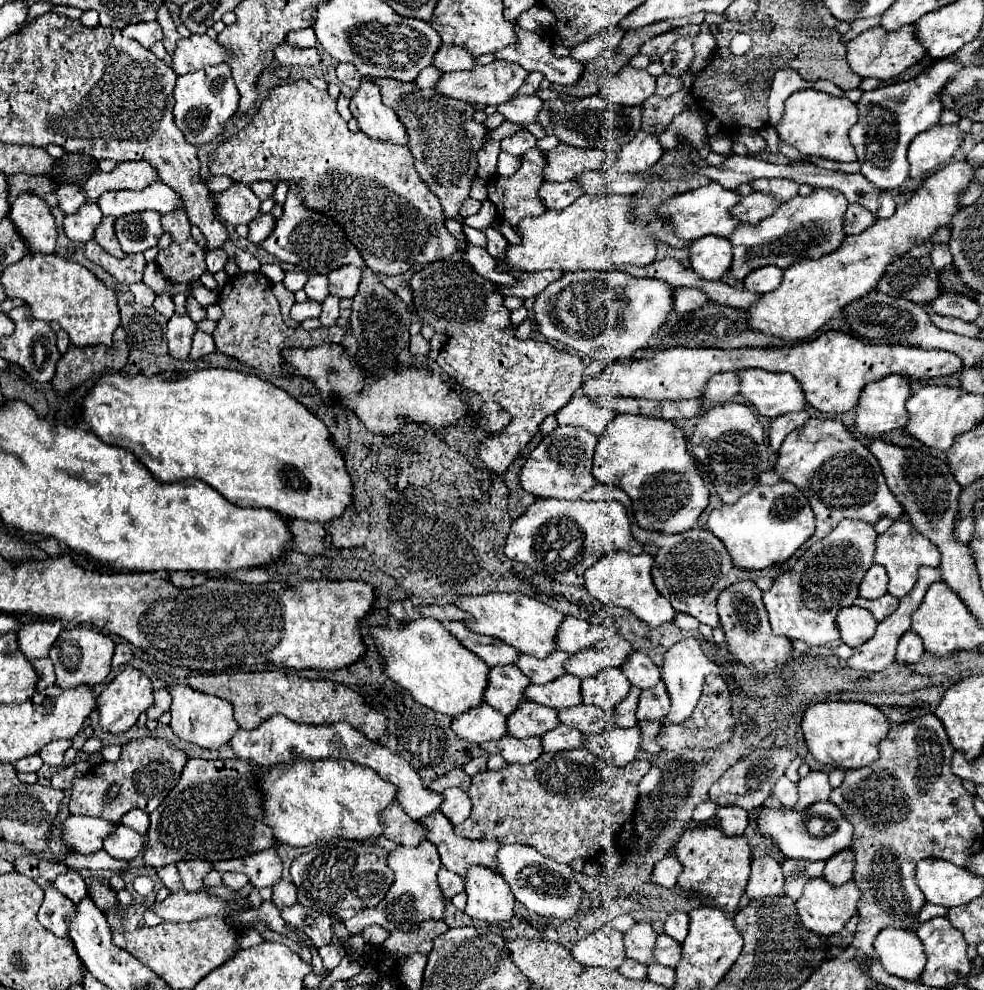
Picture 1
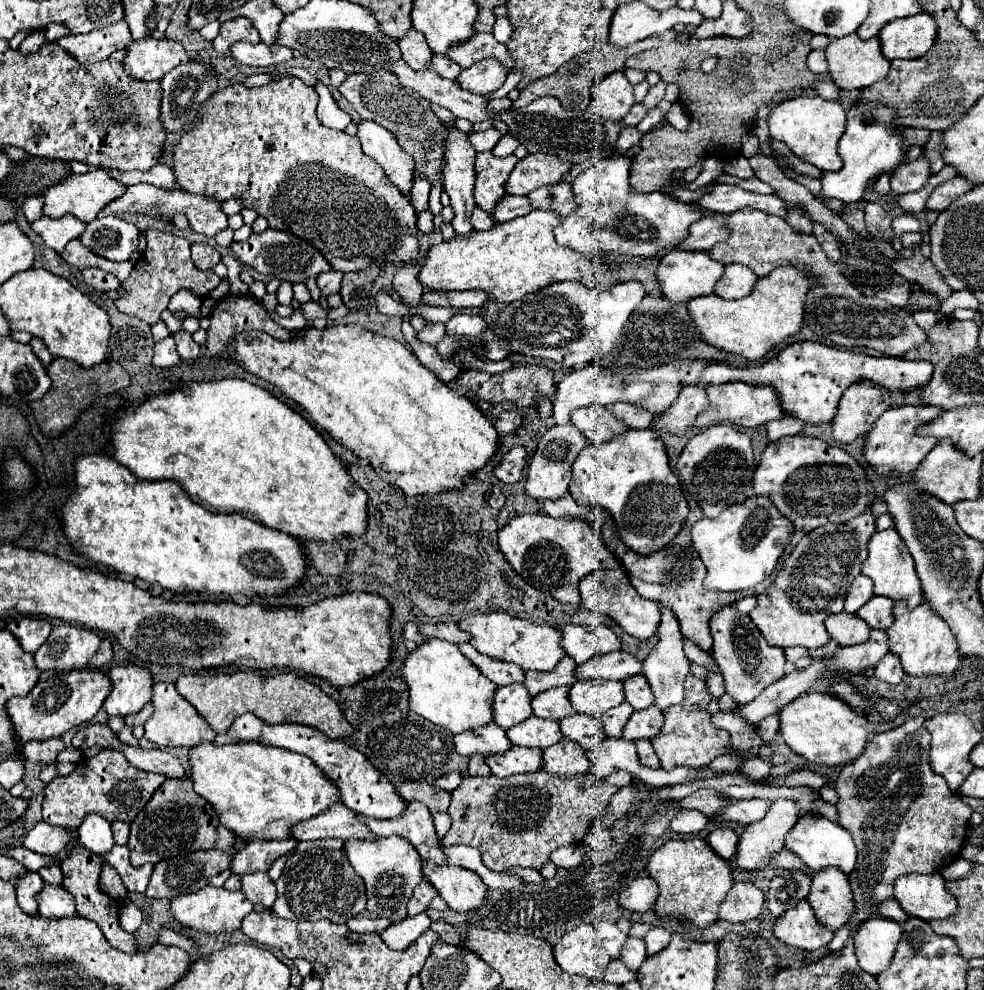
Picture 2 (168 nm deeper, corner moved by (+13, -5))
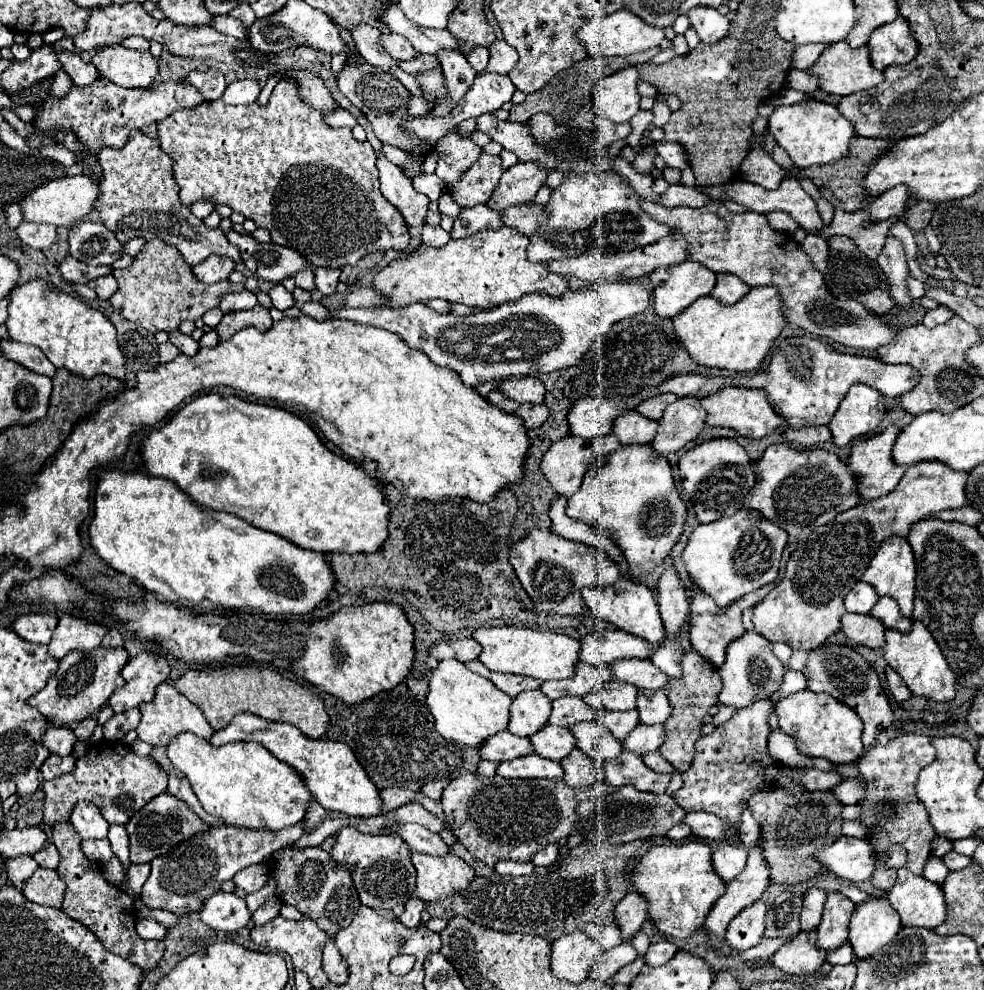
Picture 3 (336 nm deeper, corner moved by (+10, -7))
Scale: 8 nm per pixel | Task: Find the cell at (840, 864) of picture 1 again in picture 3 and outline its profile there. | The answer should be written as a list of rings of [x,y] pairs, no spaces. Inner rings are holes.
[[[837,890],[827,892],[823,916],[821,916],[821,922],[817,928],[819,948],[833,950],[833,948],[841,946],[843,942],[847,942],[849,922],[851,922],[853,914],[855,914],[855,904],[849,898],[845,898]]]

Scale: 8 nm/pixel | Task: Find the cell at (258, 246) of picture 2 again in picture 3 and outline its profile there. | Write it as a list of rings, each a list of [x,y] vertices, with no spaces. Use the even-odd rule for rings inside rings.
[[[235,230],[227,234],[227,240],[239,248],[245,266],[263,280],[283,282],[287,278],[293,278],[297,272],[309,268],[309,262],[293,248],[273,242],[261,244],[253,236],[241,236]]]

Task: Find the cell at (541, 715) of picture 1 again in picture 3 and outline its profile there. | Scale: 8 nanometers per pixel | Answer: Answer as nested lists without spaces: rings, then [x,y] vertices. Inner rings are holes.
[[[545,724],[545,728],[535,732],[529,740],[535,748],[535,754],[549,760],[557,760],[557,762],[575,748],[575,736],[565,726]]]

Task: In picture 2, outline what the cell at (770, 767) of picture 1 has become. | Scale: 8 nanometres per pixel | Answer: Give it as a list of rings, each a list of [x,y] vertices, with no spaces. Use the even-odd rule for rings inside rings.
[[[696,790],[694,794],[690,794],[690,796],[686,796],[684,800],[680,800],[680,806],[674,806],[672,804],[672,808],[676,808],[676,810],[682,810],[682,808],[686,808],[686,810],[698,810],[698,812],[702,812],[704,816],[714,816],[722,806],[726,806],[730,800],[728,798],[720,798],[718,796],[718,792],[716,790]]]

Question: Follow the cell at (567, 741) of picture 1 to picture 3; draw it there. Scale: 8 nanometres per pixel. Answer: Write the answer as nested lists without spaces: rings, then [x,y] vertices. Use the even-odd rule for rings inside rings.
[[[573,748],[561,762],[563,766],[563,782],[571,788],[575,786],[591,786],[597,780],[597,768],[595,764],[579,752],[579,748]]]

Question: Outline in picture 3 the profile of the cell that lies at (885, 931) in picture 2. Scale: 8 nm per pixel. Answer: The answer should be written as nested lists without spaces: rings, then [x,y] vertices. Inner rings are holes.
[[[873,898],[857,906],[849,926],[849,944],[855,950],[855,958],[865,960],[895,940],[901,930],[901,920],[885,898]]]

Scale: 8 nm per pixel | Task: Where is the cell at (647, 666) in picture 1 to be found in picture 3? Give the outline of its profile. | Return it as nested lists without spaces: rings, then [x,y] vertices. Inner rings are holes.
[[[649,688],[639,690],[637,712],[643,724],[663,724],[671,714],[671,706],[667,702],[665,690],[655,690],[655,692],[651,692]]]

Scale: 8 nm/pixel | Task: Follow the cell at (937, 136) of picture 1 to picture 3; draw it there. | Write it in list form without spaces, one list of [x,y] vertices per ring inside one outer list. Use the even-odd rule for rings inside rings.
[[[899,184],[887,192],[883,192],[877,200],[869,204],[871,218],[873,220],[887,220],[889,216],[899,216],[905,208],[905,202],[909,198],[909,188],[905,184]]]

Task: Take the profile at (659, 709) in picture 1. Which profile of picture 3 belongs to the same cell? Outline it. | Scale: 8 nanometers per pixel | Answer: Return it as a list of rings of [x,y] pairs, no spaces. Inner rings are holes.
[[[639,724],[623,742],[625,750],[631,750],[635,754],[657,750],[665,740],[665,730],[659,724]]]

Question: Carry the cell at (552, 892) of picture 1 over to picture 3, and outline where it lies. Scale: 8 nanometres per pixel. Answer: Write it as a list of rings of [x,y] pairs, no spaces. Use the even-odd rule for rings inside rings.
[[[405,824],[405,826],[397,828],[395,832],[415,852],[423,852],[423,854],[431,854],[431,856],[439,856],[439,858],[443,858],[451,852],[449,846],[441,840],[439,834],[433,834],[433,832],[429,832],[427,828],[419,826],[419,824]]]

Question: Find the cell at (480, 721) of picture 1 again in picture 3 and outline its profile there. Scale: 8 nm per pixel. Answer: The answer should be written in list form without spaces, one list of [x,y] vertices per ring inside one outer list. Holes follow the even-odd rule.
[[[507,730],[487,738],[481,746],[479,746],[479,756],[481,760],[491,760],[491,762],[505,762],[505,760],[513,760],[519,756],[527,756],[533,754],[533,746],[529,744],[529,738],[521,738],[515,736]]]

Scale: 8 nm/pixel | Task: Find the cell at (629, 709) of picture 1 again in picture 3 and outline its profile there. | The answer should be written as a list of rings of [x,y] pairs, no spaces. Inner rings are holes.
[[[627,710],[627,712],[605,712],[601,716],[601,724],[611,730],[611,734],[623,742],[627,734],[639,724],[639,714],[637,710]]]

